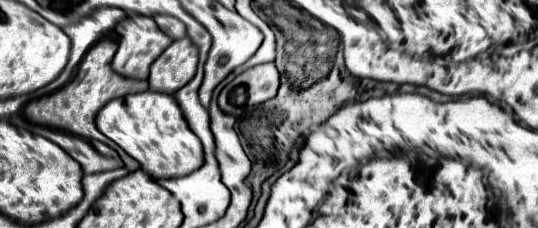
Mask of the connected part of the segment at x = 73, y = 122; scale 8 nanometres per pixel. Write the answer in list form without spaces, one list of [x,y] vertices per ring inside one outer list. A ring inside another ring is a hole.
[[[100,40],[96,42],[96,46],[92,46],[92,50],[88,50],[88,54],[82,58],[76,76],[62,86],[60,90],[42,96],[38,100],[32,100],[24,106],[24,114],[30,122],[40,124],[40,126],[50,126],[50,128],[58,128],[76,136],[82,136],[86,140],[100,140],[112,148],[118,148],[112,140],[108,140],[98,128],[96,128],[96,114],[98,110],[108,104],[114,98],[126,96],[126,94],[134,94],[134,92],[144,92],[148,90],[148,82],[142,80],[132,80],[132,78],[124,78],[120,74],[116,74],[110,66],[114,52],[116,52],[116,42],[114,40]]]

